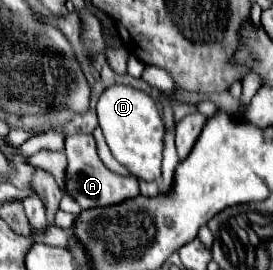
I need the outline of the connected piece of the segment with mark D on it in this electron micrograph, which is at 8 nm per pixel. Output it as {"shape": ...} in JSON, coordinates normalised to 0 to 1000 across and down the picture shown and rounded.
{"shape":[[[414,315],[377,337],[355,381],[363,463],[392,515],[414,581],[458,611],[480,648],[524,670],[590,670],[590,596],[597,596],[597,507],[604,463],[575,404],[568,367],[480,315]]]}

